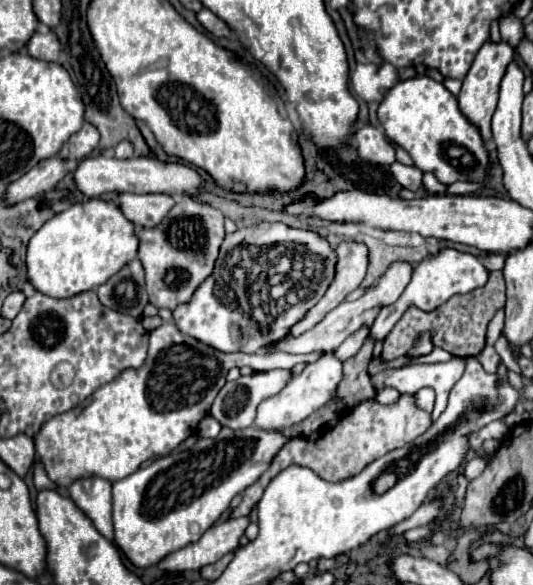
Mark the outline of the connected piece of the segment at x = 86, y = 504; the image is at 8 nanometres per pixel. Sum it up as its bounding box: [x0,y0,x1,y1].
[69,477,113,541]

